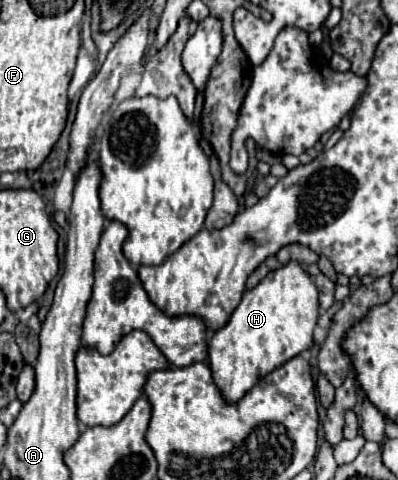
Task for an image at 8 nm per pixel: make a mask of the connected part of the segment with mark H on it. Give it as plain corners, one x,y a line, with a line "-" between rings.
291,261
269,273
255,289
245,291
229,323
209,341
209,367
227,403
243,399
267,373
313,347
313,329
319,317
319,299
313,279

